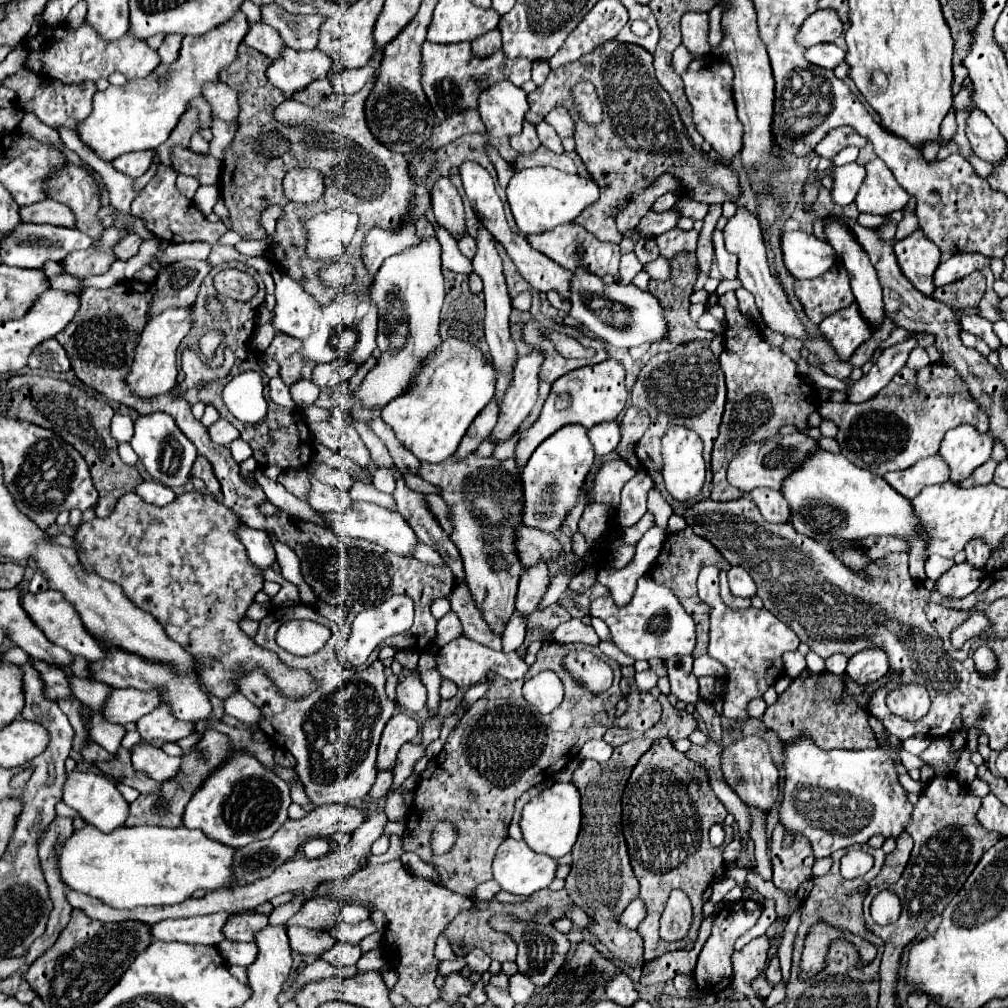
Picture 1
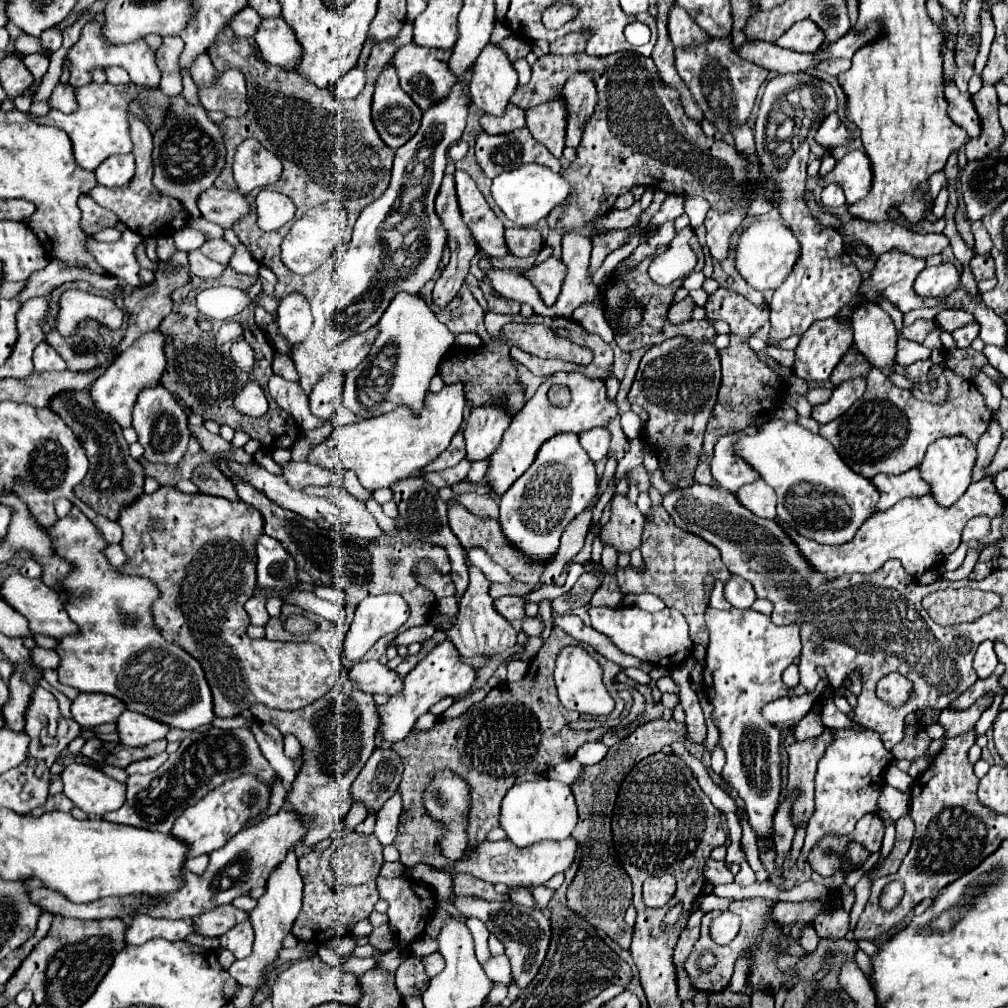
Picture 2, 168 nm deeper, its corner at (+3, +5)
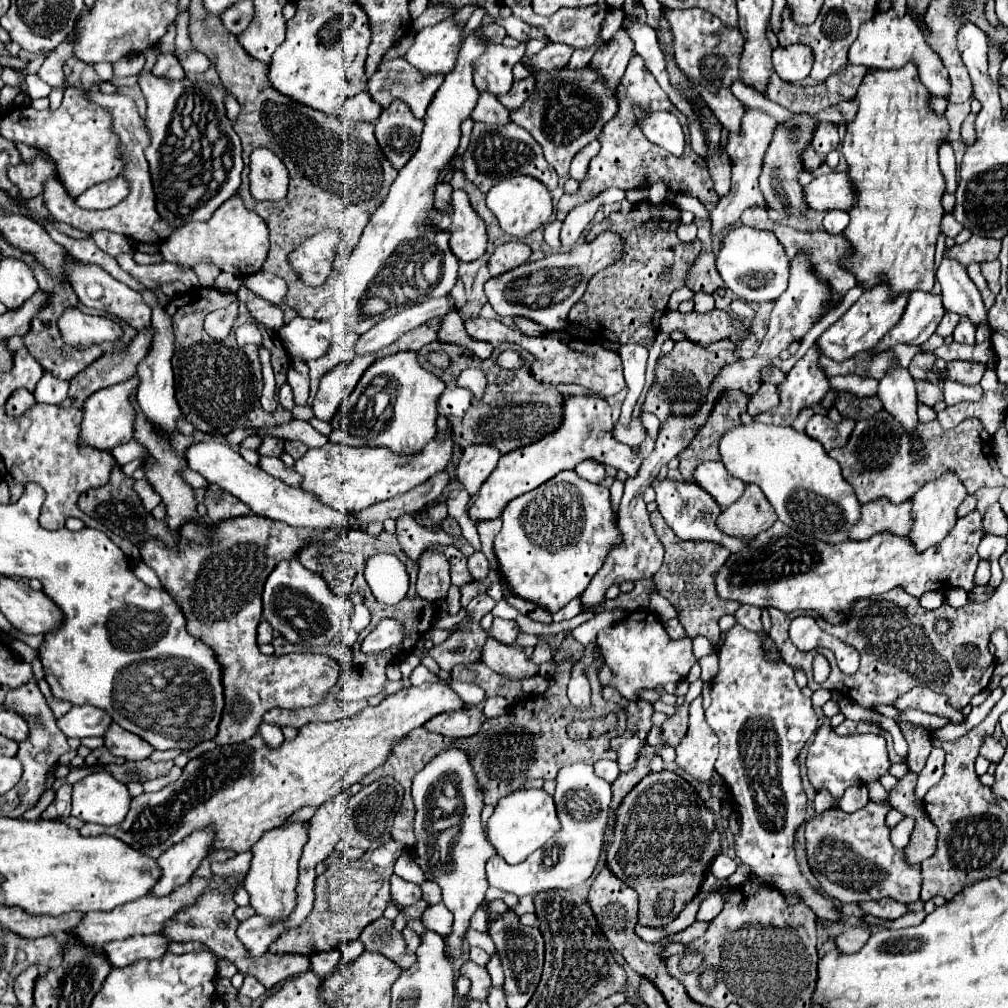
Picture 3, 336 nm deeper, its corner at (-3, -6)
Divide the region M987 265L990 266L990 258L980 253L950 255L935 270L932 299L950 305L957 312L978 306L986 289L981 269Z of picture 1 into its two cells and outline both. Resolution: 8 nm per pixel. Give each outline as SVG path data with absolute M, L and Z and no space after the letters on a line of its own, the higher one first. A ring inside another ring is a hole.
M980 253L950 255L946 261L940 262L938 269L935 270L934 287L943 287L955 281L960 281L987 265L990 266L990 258Z
M981 270L975 271L960 281L935 288L932 299L950 305L957 312L962 308L978 306L985 293L985 281Z

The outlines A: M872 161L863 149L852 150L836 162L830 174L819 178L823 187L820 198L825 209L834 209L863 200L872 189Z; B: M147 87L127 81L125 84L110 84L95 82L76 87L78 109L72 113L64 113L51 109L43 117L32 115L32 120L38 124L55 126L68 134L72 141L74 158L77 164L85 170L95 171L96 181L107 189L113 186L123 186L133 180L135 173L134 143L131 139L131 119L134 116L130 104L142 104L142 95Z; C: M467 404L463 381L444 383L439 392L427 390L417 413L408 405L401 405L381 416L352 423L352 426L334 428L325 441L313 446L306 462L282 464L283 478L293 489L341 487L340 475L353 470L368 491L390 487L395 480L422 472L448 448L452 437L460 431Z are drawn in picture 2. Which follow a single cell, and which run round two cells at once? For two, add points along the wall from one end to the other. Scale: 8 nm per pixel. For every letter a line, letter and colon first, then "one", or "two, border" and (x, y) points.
A: two, border (823, 187), (827, 183), (837, 182), (842, 189), (846, 202)
B: two, border (132, 152), (112, 154), (106, 157), (95, 170)
C: two, border (307, 461), (324, 468), (340, 474)

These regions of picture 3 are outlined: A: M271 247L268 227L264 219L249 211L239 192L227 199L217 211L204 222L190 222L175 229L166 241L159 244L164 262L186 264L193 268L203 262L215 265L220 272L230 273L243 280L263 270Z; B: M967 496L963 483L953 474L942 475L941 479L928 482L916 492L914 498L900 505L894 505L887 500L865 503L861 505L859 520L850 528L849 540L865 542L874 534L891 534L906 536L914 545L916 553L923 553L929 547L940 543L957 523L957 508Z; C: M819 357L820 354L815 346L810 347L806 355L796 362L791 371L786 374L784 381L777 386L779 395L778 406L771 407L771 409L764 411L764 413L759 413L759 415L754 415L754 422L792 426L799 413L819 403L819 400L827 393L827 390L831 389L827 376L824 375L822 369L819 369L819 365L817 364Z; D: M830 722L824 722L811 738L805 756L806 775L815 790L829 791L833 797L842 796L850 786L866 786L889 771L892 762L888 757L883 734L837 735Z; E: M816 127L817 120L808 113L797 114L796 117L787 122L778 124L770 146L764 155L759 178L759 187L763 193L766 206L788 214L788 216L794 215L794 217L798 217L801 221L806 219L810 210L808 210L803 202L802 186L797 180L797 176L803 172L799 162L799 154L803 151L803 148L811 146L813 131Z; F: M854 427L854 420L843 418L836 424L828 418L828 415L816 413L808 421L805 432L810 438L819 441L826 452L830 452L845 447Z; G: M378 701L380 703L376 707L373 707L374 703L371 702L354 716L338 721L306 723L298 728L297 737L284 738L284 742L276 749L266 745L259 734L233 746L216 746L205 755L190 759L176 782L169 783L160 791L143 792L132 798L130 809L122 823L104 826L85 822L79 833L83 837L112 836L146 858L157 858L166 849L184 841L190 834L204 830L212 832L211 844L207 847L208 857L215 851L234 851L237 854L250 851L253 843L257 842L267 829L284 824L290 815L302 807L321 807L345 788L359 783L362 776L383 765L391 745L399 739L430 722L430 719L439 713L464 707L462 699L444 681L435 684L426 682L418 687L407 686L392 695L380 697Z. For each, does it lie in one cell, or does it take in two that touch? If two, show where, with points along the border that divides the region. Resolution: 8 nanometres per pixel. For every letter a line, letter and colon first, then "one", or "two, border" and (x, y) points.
A: one
B: two, border (911, 500), (910, 527), (906, 531), (906, 535)
C: one
D: one
E: one
F: one
G: one

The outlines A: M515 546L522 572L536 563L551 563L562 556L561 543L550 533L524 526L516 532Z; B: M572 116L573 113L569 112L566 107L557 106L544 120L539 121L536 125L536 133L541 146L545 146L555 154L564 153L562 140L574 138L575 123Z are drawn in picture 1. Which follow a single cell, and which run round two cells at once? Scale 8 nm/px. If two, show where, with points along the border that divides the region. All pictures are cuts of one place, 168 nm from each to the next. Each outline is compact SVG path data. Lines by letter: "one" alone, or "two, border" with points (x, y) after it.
A: one
B: two, border (543, 120), (553, 129), (562, 139)

